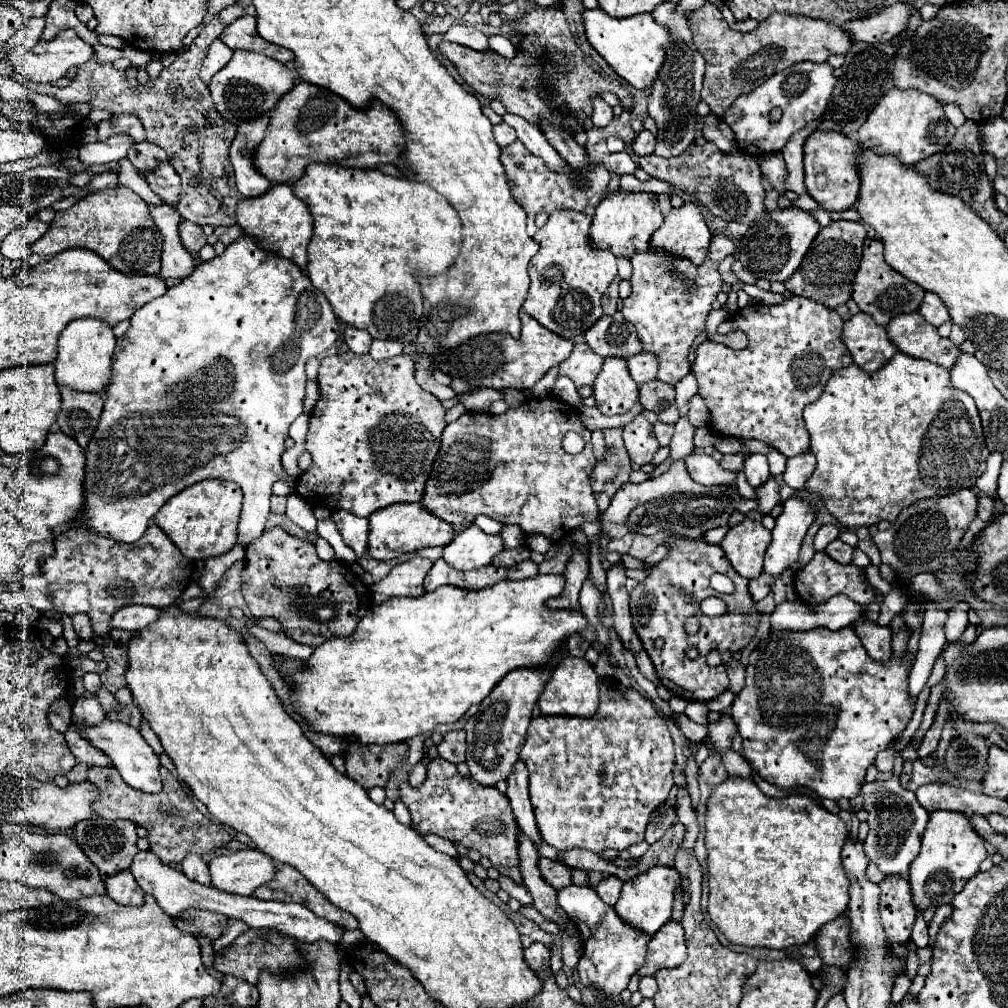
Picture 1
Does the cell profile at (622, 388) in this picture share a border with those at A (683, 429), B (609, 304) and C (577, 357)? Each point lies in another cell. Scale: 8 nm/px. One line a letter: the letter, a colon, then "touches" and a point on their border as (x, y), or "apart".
A: apart
B: apart
C: touches (598, 372)

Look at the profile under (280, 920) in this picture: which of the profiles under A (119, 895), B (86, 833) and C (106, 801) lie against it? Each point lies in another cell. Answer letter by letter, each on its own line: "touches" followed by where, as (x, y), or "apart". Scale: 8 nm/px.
A: touches (136, 881)
B: touches (133, 859)
C: touches (159, 857)

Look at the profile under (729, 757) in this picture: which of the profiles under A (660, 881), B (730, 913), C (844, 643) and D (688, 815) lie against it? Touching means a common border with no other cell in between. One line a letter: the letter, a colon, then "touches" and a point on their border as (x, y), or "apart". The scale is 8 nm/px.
A: apart
B: touches (740, 777)
C: touches (745, 758)
D: apart

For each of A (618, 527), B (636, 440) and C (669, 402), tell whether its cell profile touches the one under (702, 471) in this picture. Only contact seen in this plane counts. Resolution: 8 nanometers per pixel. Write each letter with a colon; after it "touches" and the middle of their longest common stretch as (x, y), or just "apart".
A: touches (700, 482)
B: apart
C: apart

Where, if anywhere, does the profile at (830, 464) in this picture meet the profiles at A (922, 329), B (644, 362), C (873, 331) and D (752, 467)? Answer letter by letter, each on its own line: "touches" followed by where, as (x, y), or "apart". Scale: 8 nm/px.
A: touches (925, 360)
B: apart
C: touches (876, 370)
D: apart

